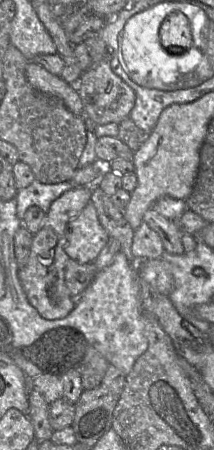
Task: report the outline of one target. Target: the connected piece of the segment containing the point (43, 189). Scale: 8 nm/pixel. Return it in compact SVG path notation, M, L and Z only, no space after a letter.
M35 179L26 188L18 190L16 199L19 219L23 221L26 211L31 206L37 206L47 213L51 204L56 199L74 187L76 185L71 181L57 184L44 184Z

